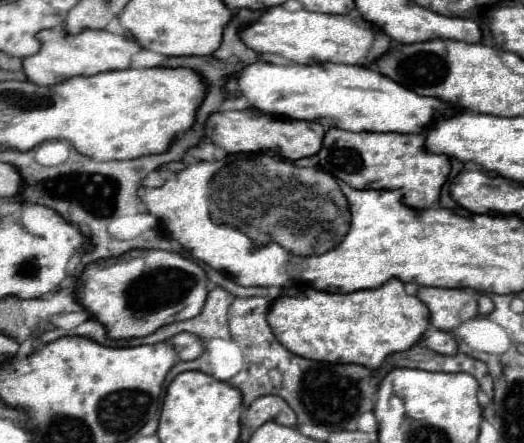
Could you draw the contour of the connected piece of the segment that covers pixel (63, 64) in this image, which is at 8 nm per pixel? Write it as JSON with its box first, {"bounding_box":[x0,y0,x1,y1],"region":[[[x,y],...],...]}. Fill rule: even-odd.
{"bounding_box":[21,27,141,85],"region":[[[55,27],[49,31],[39,31],[37,41],[41,43],[41,51],[21,61],[27,81],[37,85],[55,85],[77,75],[97,75],[103,71],[129,69],[131,57],[137,51],[141,51],[141,47],[133,39],[127,39],[125,35],[109,33],[105,29],[99,29],[99,31],[85,29],[77,35],[69,35],[65,27]]]}

